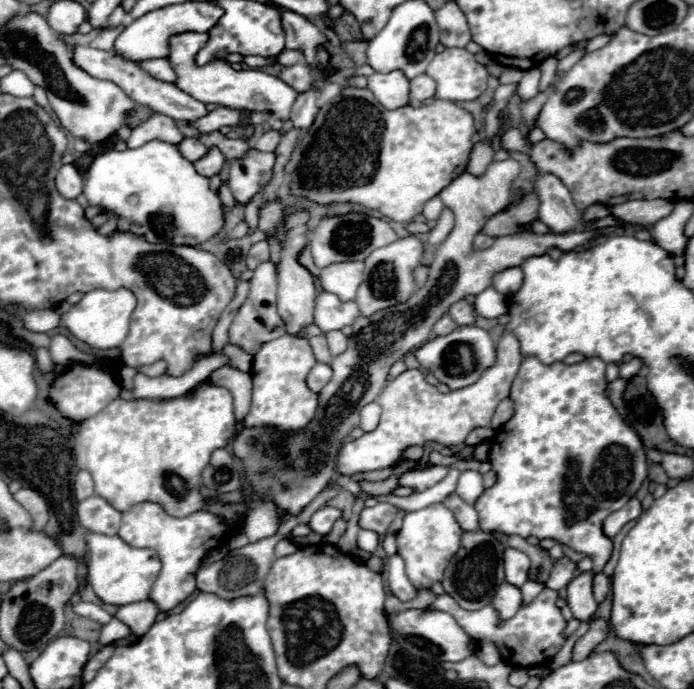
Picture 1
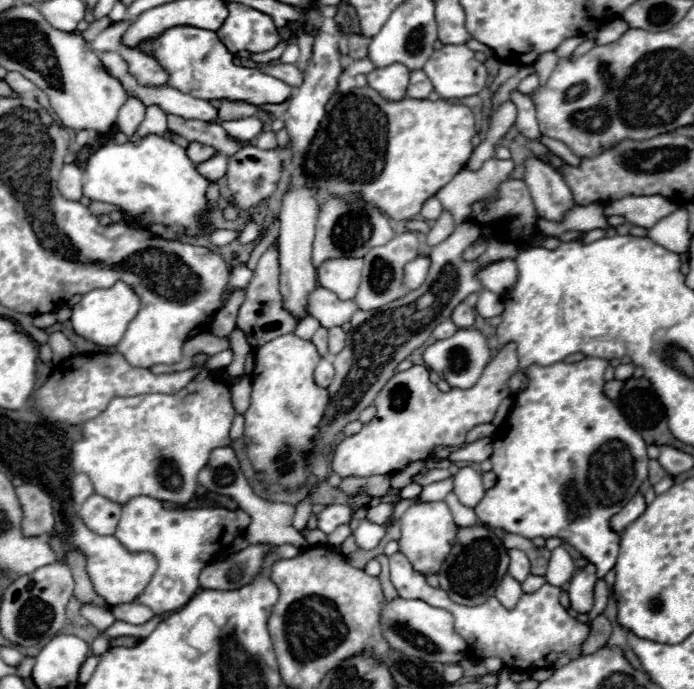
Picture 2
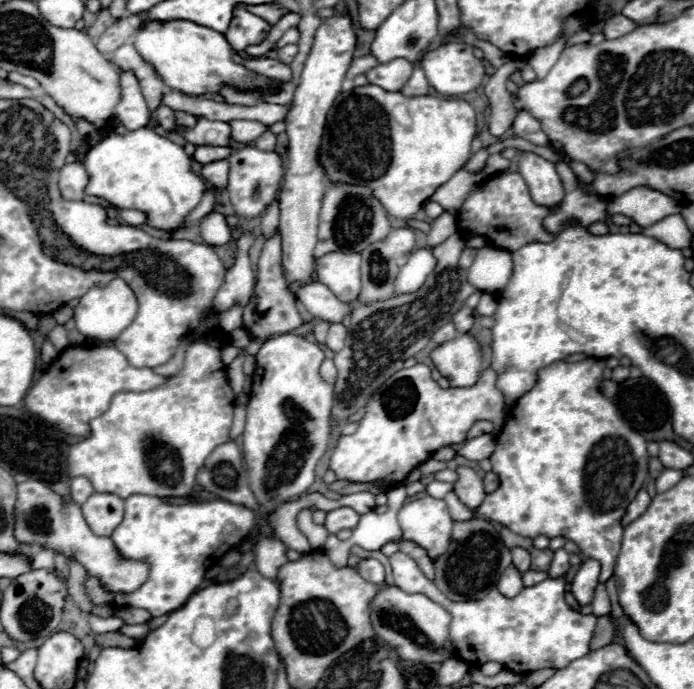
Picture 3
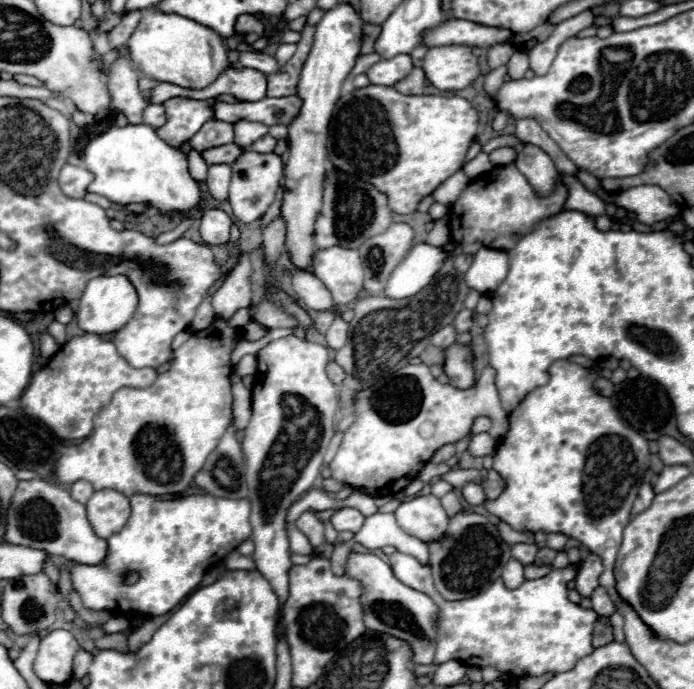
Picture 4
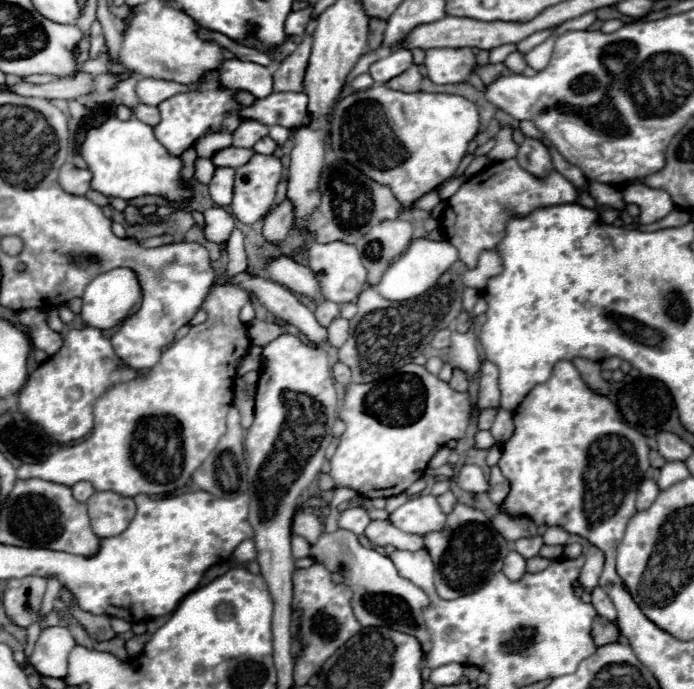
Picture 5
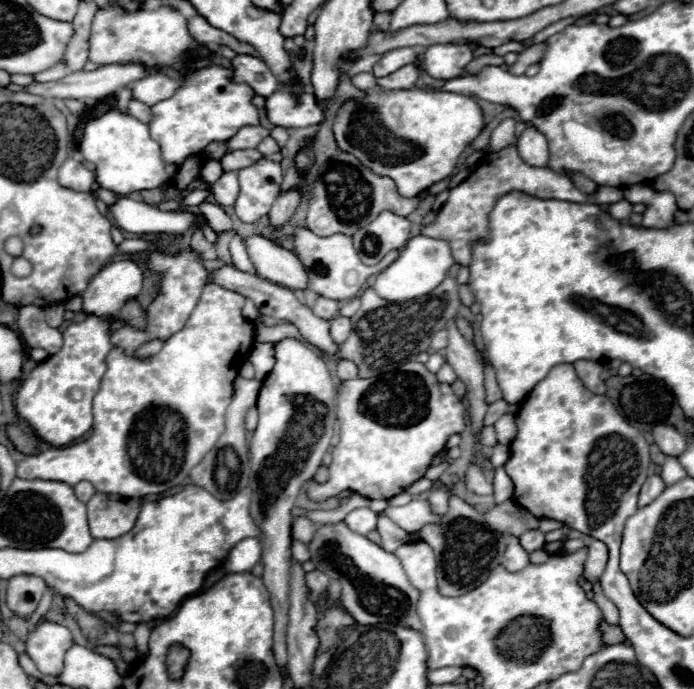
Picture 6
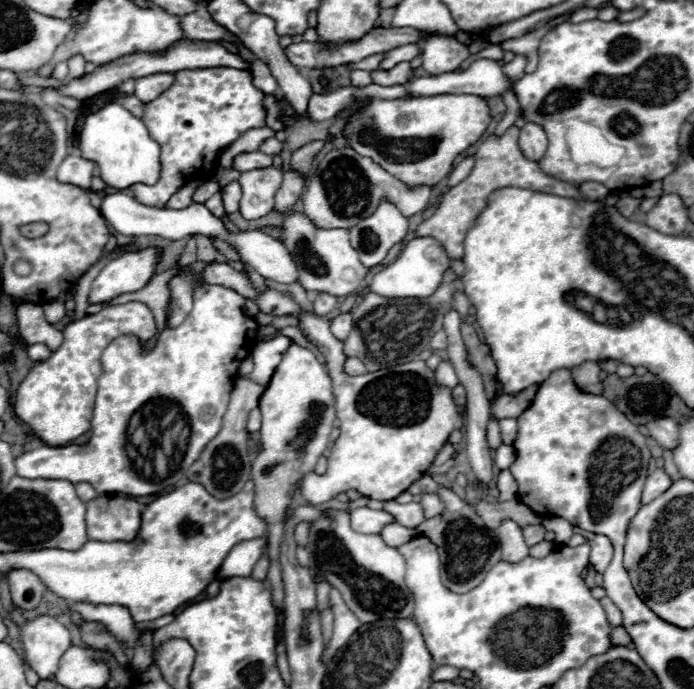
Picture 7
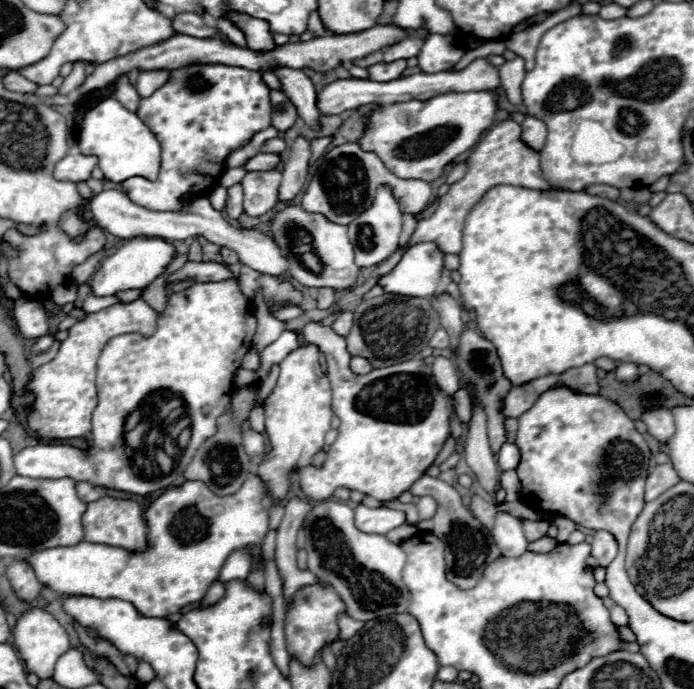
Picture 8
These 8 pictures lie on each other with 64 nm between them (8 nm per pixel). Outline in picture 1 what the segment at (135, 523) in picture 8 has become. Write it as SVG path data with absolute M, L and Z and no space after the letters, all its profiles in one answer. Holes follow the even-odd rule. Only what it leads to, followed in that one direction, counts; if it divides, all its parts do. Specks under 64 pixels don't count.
M90 496L78 504L80 524L96 534L116 534L120 528L120 512L104 498Z

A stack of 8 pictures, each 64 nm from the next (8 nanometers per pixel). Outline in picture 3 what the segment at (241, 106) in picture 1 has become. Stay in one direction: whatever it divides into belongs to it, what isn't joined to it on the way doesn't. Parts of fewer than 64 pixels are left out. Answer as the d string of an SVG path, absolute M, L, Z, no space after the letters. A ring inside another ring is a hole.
M150 20L138 30L134 38L134 48L144 58L144 62L148 62L154 68L154 72L164 80L168 88L172 90L176 88L184 94L196 94L196 96L206 92L214 94L222 84L230 84L240 90L248 88L264 90L266 86L276 90L280 84L276 80L268 80L264 76L250 72L242 64L236 64L232 60L232 48L224 38L224 34L190 20L168 20L168 22Z

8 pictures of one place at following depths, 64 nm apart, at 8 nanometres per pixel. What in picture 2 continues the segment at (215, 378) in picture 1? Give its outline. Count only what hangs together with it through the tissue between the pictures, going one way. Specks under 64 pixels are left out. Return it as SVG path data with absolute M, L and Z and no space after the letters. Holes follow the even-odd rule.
M244 376L242 380L238 382L232 382L230 380L230 388L232 388L232 402L234 402L234 408L238 414L242 414L248 404L250 404L250 390L252 390L252 382L248 376Z

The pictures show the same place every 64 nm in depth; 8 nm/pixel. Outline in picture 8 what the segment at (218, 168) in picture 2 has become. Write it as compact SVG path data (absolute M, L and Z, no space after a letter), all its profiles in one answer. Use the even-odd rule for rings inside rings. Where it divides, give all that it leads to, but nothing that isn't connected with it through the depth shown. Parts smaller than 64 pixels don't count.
M234 184L232 188L228 188L228 202L226 202L226 214L232 220L238 220L242 214L242 186Z

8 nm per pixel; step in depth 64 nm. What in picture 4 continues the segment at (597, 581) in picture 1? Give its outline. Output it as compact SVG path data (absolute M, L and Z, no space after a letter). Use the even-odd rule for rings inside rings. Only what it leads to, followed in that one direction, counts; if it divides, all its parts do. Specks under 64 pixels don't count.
M598 586L596 590L594 590L594 594L590 596L590 600L592 600L592 610L598 614L598 616L606 616L606 618L610 618L612 614L614 614L614 604L612 604L612 600L610 600L610 596L606 594L606 590L602 588L602 586Z

